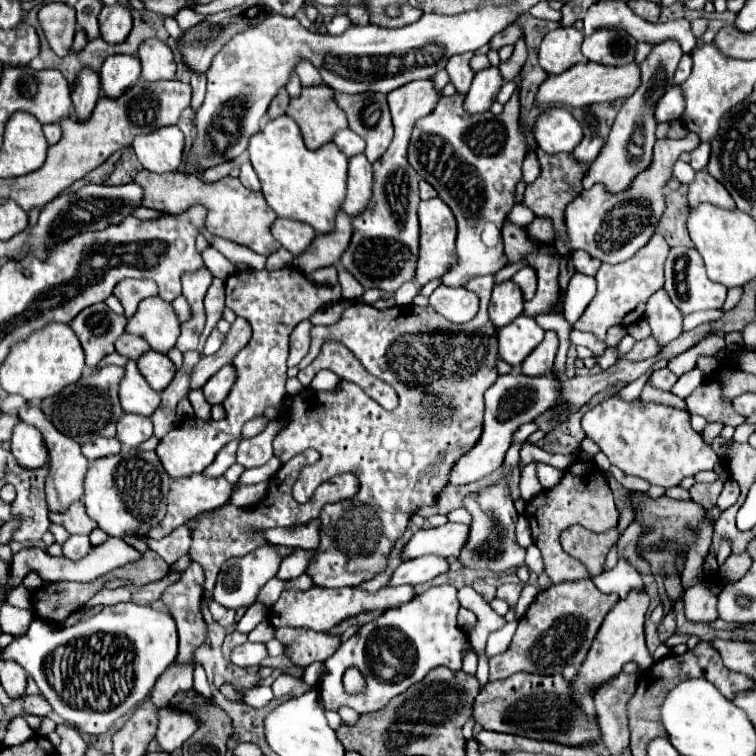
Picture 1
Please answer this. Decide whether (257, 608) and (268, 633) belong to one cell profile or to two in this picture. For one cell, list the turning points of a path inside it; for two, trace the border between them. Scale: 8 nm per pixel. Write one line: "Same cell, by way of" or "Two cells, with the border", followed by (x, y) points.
Two cells, with the border (247, 634), (249, 634), (260, 622), (268, 620)

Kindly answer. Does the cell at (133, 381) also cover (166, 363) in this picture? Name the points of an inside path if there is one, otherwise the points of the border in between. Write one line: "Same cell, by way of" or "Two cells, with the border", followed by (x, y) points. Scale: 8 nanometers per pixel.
Two cells, with the border (137, 362), (138, 370), (141, 371), (141, 373), (145, 376), (146, 382), (155, 391), (160, 392)

